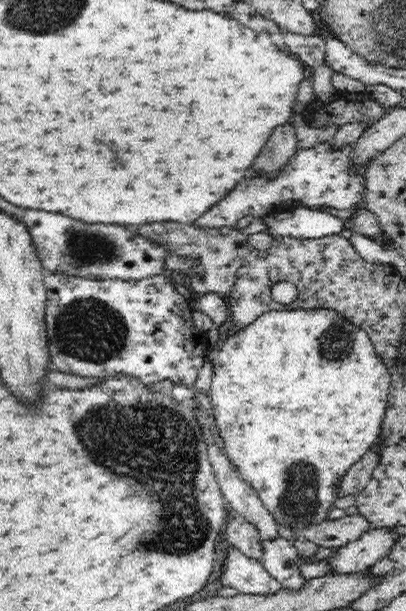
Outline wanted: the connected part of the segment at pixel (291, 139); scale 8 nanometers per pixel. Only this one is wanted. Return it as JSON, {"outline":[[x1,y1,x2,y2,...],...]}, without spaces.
{"outline":[[285,121,273,129,265,147,255,159,255,170,272,174,292,154,297,147,297,130,292,122]]}

